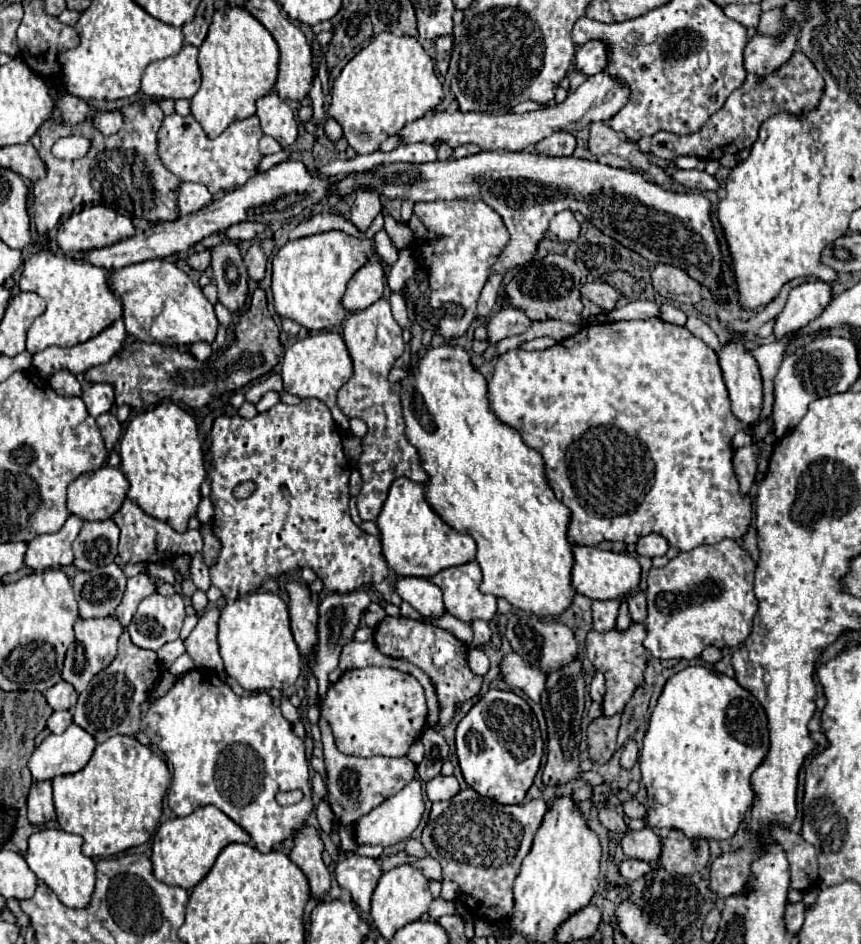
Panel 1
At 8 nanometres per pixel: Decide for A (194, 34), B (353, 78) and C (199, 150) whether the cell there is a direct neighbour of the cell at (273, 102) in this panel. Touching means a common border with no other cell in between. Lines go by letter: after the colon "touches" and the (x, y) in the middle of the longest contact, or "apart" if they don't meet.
A: apart
B: apart
C: touches (259, 124)

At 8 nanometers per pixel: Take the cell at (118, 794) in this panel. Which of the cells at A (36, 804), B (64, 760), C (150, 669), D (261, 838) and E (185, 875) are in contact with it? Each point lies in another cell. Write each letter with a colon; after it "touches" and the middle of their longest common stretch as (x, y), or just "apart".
A: touches (53, 800)
B: touches (77, 770)
C: touches (117, 734)
D: touches (171, 776)
E: touches (155, 830)

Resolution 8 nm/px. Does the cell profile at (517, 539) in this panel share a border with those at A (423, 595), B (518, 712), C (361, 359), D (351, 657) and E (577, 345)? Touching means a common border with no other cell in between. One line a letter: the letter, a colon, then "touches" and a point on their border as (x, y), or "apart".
A: apart
B: apart
C: touches (407, 438)
D: apart
E: touches (541, 457)

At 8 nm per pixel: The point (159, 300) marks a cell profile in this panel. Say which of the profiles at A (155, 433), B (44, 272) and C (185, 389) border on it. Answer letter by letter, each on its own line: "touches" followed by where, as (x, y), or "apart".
A: apart
B: touches (115, 295)
C: touches (161, 344)

